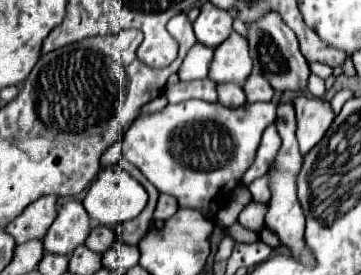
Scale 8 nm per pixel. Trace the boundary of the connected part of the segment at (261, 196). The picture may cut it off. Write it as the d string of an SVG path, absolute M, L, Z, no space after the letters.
M261 177L257 181L253 181L251 185L247 185L247 189L251 191L253 199L255 201L261 201L261 203L267 203L269 201L269 189L267 189L267 177Z

